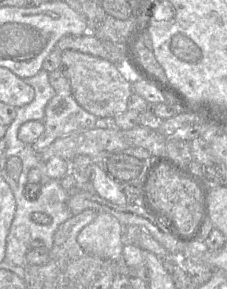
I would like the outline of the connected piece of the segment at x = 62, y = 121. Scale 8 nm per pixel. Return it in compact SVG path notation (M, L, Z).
M56 94L45 108L44 132L31 146L39 154L61 136L96 128L96 122L97 117L82 108L72 95Z

